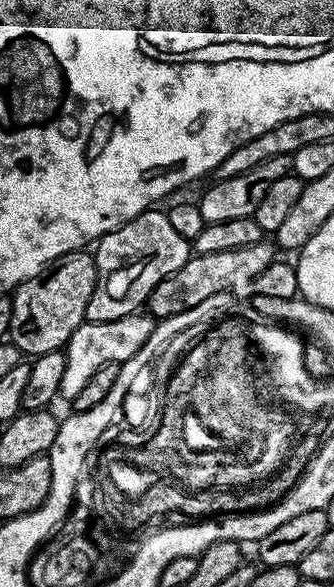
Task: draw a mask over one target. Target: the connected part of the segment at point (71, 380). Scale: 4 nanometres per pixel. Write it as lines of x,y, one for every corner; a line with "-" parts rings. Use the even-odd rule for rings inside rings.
135,314
116,318
112,322
96,322
95,324
84,322
72,334
72,338
65,346
66,365
64,366
64,378
60,381
60,396
66,402
73,402
76,394
80,394
88,378
100,370
105,364
121,365
125,360
132,360
134,355
148,342
156,321
149,314

